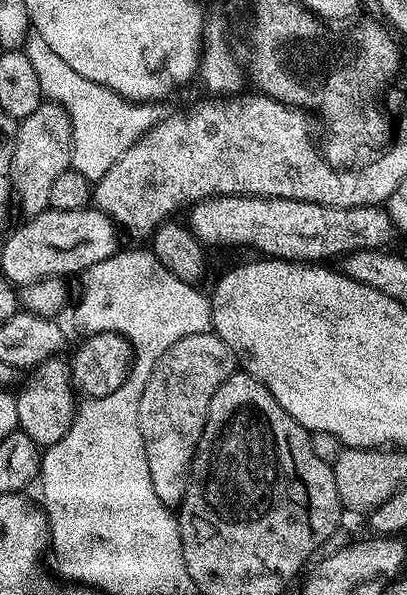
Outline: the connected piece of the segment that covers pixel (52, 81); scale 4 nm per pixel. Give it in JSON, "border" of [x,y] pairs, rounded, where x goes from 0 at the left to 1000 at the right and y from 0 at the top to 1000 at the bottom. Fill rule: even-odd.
{"border":[[[84,57],[69,59],[61,86],[81,119],[91,123],[91,138],[101,138],[101,151],[108,163],[128,175],[145,175],[165,188],[174,200],[174,282],[189,287],[219,304],[238,304],[332,244],[371,215],[378,215],[396,202],[396,192],[371,171],[334,171],[310,168],[290,155],[268,151],[238,138],[219,138],[219,131],[199,131],[189,118],[172,114],[138,87],[111,71],[111,64]]]}

